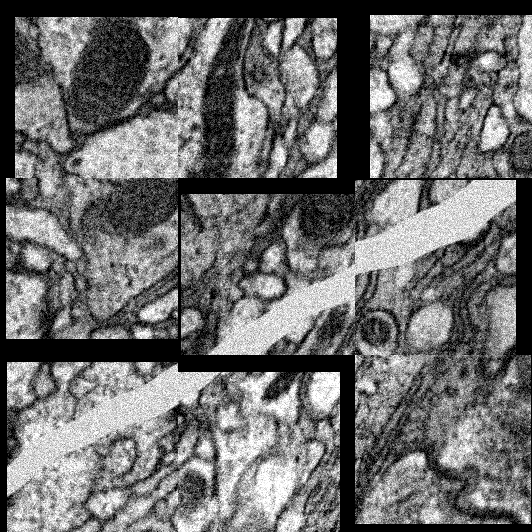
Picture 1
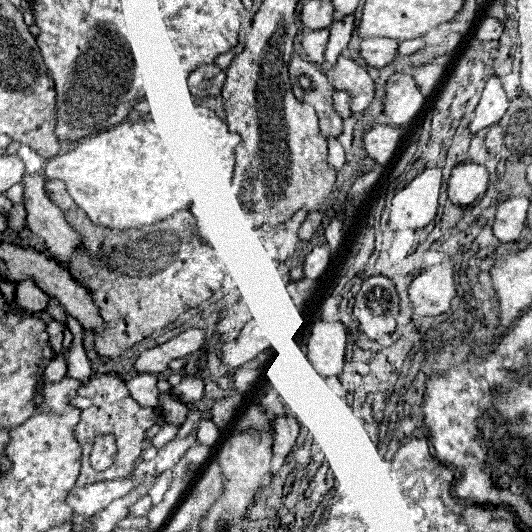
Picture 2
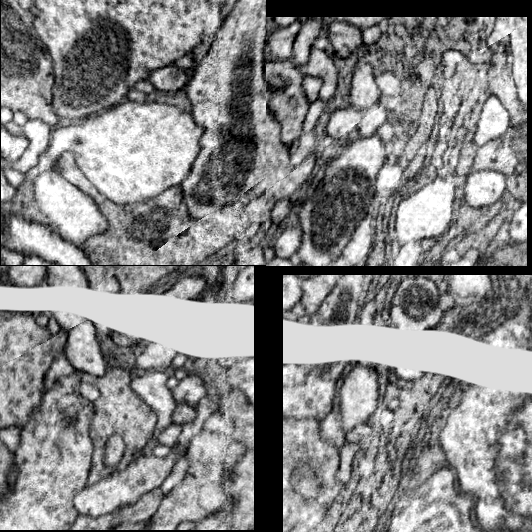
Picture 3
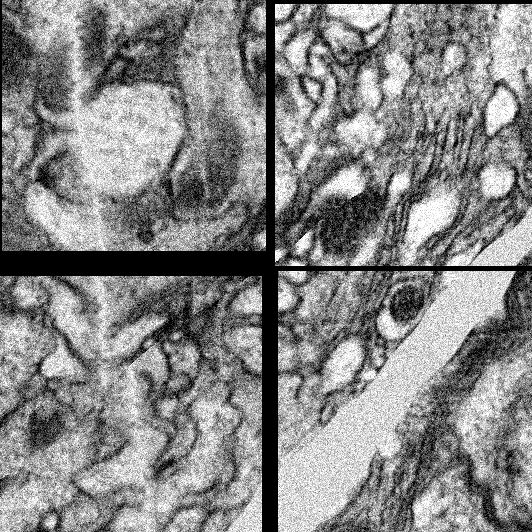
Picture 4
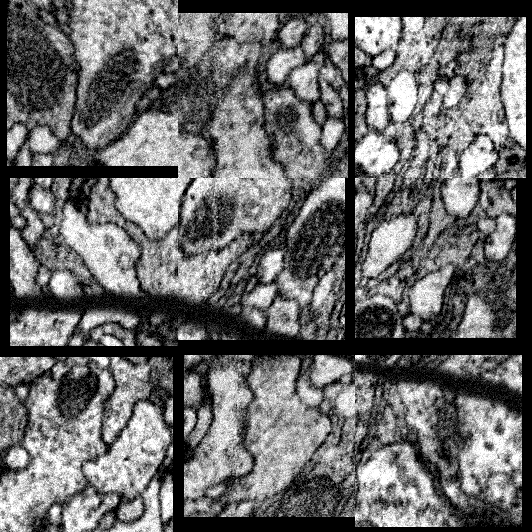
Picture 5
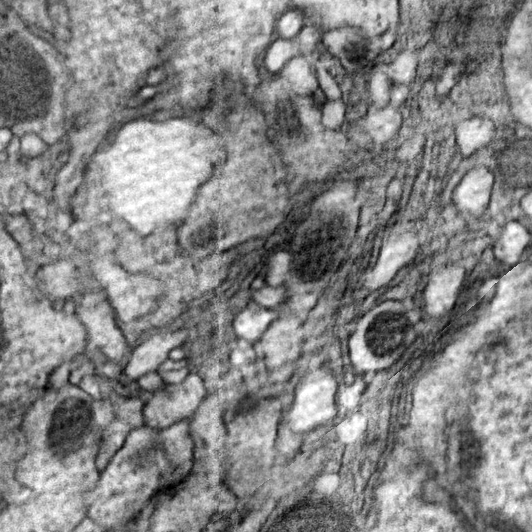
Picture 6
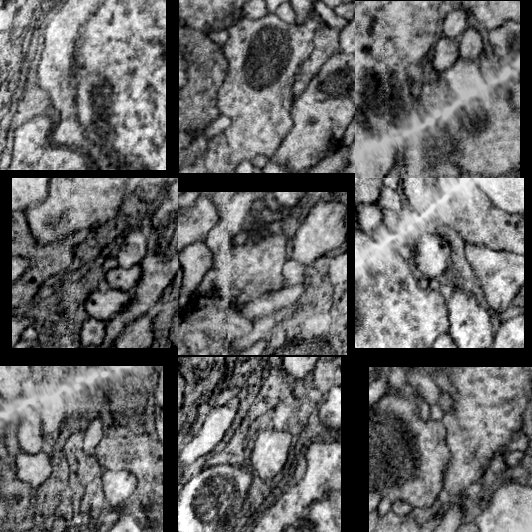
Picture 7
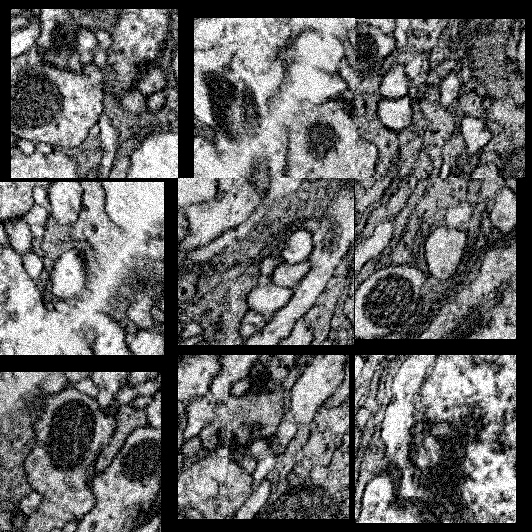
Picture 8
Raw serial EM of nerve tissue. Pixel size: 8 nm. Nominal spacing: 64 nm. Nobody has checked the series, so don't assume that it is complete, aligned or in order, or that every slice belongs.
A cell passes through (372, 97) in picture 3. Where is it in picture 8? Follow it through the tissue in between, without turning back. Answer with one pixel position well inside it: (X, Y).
(395, 84)

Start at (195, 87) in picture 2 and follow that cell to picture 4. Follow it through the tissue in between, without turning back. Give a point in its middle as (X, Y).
(141, 50)

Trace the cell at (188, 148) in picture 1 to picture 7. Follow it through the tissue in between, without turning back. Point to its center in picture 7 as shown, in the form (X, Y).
(88, 187)

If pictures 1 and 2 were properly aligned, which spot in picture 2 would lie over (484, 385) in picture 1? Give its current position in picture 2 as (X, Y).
(476, 368)

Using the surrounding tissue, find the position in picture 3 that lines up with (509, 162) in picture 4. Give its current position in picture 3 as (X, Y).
(499, 167)

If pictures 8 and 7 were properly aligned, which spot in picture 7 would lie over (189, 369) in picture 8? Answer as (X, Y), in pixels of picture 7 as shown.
(190, 221)

